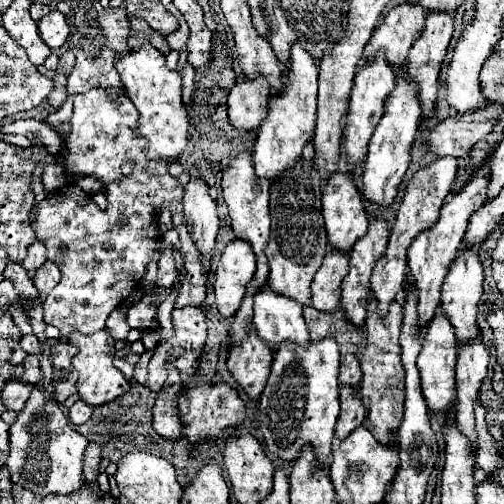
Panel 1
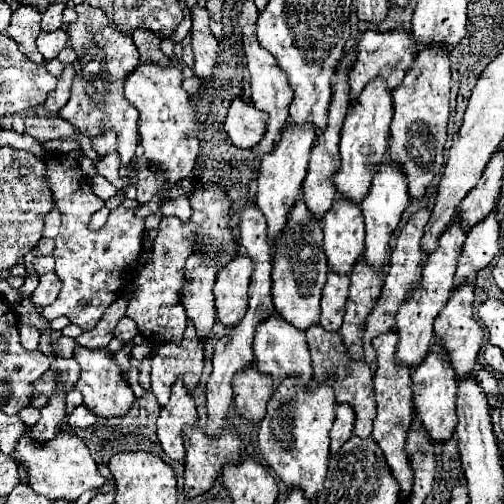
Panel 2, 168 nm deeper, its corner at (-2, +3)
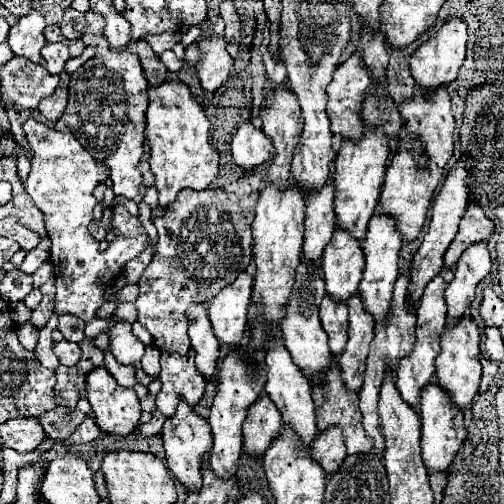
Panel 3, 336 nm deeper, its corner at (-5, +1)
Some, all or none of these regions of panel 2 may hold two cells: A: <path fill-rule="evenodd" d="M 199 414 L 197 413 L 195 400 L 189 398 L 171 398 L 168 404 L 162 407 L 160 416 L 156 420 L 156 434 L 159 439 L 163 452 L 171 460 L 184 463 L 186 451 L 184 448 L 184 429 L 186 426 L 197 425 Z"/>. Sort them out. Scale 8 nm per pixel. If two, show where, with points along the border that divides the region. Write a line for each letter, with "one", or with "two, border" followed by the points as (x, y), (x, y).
A: one

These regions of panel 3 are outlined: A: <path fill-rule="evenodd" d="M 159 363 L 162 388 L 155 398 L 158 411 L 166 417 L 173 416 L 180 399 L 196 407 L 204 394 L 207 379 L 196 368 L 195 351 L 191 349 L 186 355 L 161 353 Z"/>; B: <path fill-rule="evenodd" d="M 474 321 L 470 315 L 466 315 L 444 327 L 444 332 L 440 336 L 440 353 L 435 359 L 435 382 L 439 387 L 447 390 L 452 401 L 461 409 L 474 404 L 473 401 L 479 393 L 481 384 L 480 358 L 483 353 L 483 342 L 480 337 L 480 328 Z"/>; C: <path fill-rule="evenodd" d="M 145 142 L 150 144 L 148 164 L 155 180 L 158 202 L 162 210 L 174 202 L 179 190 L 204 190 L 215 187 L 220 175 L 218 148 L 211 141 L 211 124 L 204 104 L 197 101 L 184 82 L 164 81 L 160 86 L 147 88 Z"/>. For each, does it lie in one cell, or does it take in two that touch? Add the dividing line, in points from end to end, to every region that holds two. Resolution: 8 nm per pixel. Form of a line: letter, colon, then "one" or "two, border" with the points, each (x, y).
A: one
B: one
C: one

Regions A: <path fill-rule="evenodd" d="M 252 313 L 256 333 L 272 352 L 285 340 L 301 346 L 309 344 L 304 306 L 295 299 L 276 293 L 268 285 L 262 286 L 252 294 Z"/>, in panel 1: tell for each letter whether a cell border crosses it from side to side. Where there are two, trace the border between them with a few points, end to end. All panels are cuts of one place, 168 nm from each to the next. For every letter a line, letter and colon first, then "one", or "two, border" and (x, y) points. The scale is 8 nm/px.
A: one

